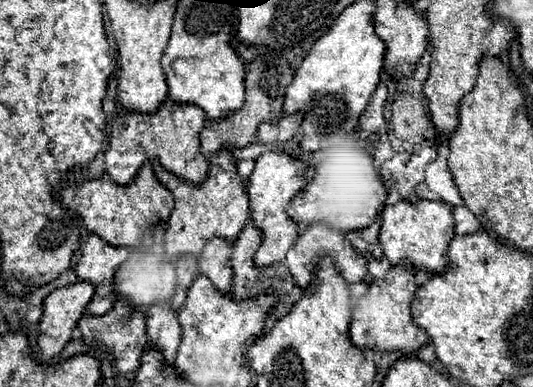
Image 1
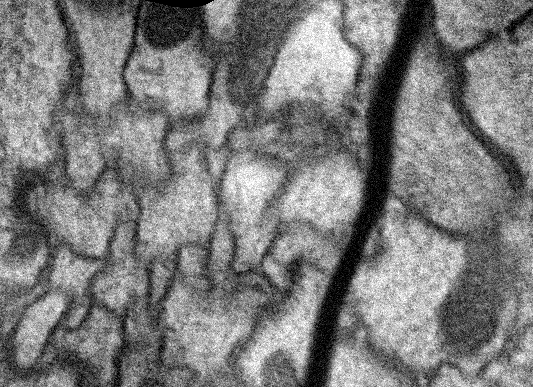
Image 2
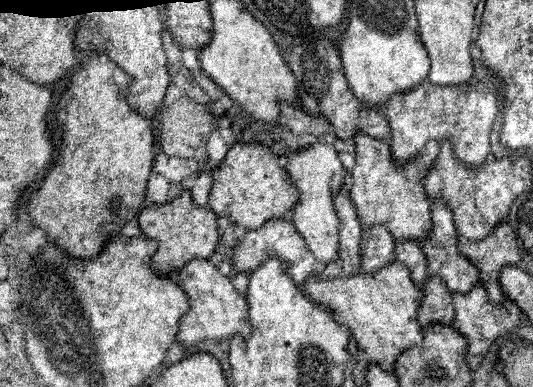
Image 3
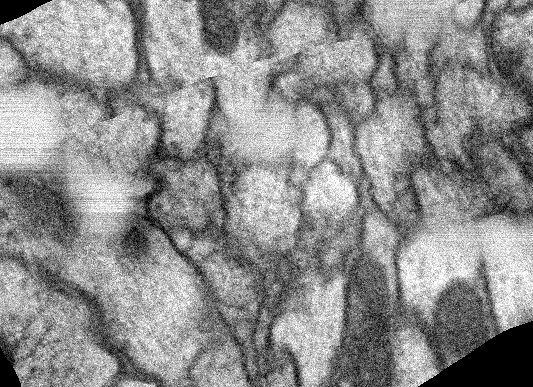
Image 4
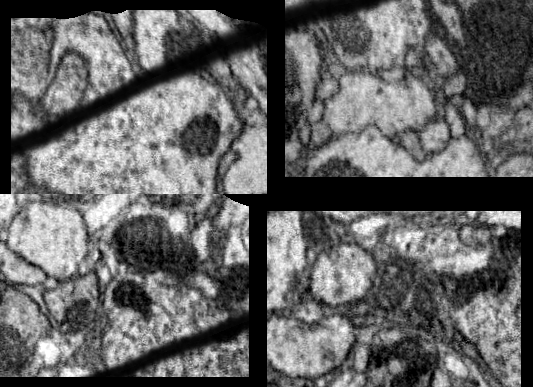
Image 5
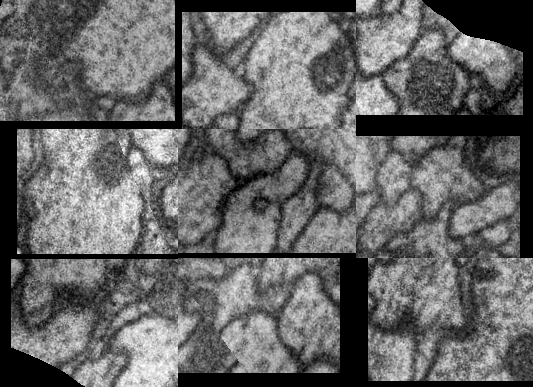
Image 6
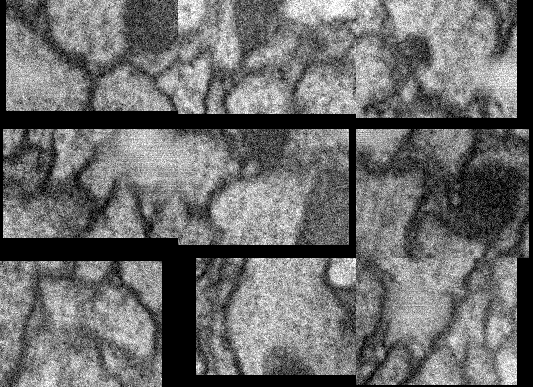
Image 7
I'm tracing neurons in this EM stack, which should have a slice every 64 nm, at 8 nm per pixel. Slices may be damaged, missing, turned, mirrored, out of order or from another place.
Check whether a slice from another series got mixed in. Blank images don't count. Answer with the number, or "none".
5

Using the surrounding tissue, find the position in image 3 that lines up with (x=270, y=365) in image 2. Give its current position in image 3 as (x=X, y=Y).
(x=325, y=359)

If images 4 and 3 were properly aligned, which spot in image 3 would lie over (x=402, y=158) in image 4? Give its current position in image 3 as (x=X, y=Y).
(x=392, y=167)

